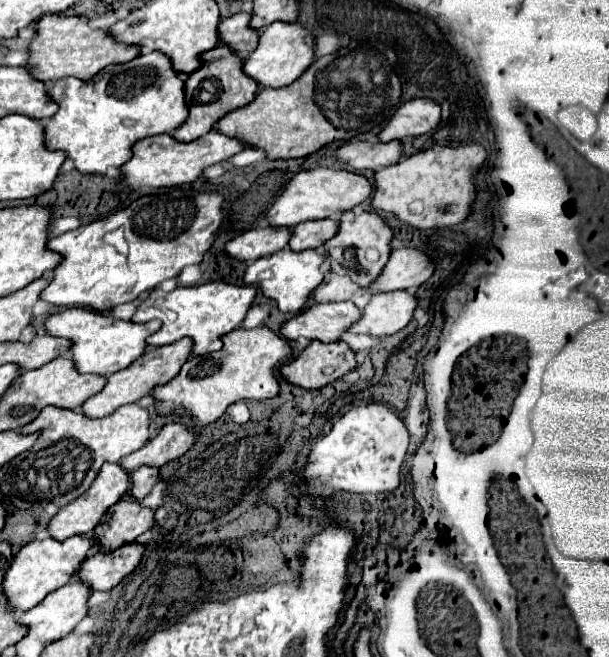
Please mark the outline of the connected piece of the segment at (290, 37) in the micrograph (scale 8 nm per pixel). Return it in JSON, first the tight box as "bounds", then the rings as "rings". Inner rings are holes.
{"bounds":[243,22,315,88],"rings":[[[273,22],[267,26],[259,36],[259,46],[255,52],[245,60],[243,70],[253,80],[259,82],[259,86],[265,88],[281,88],[291,82],[295,82],[313,62],[315,62],[315,38],[313,34],[299,22]]]}

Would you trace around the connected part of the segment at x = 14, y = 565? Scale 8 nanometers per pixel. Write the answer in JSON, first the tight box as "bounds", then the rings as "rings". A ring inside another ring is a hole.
{"bounds":[1,534,99,610],"rings":[[[77,534],[63,542],[47,536],[25,544],[19,550],[19,554],[13,558],[1,586],[9,598],[9,606],[15,610],[31,610],[53,590],[57,590],[59,586],[65,586],[67,582],[73,582],[75,574],[79,572],[79,566],[83,564],[83,558],[89,556],[89,552],[93,550],[93,546],[97,546],[97,542],[99,540],[95,536]]]}

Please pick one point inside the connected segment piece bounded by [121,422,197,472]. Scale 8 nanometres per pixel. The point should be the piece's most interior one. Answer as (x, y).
(174, 439)

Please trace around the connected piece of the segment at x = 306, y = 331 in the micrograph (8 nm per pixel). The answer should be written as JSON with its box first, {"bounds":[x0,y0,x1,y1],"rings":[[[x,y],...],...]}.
{"bounds":[281,302,361,342],"rings":[[[327,302],[315,304],[301,312],[299,316],[285,322],[281,328],[283,338],[287,340],[323,340],[339,342],[341,334],[349,330],[361,316],[361,310],[353,302]]]}

